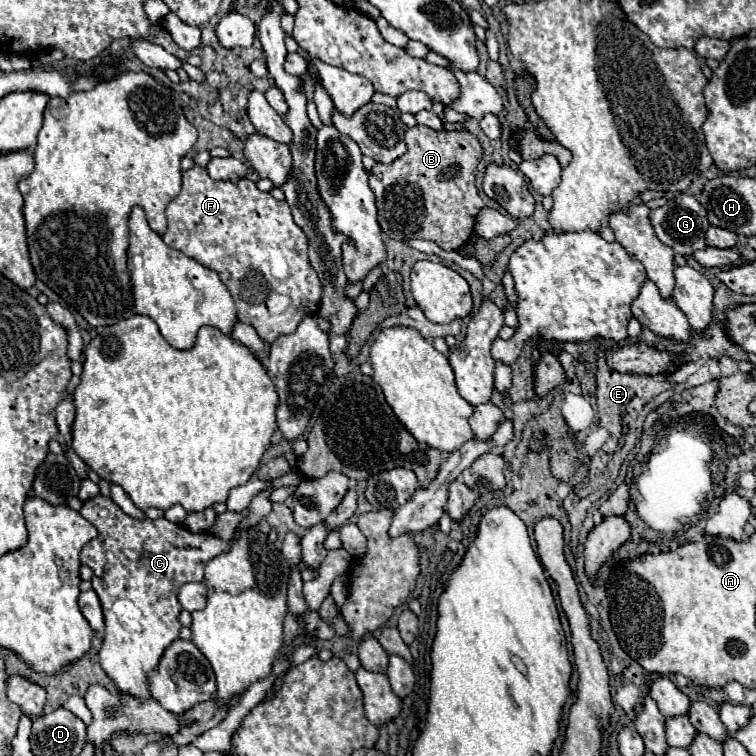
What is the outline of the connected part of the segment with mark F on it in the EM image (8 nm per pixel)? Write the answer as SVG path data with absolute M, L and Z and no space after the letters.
M194 166L182 174L182 192L168 204L166 218L168 230L162 240L170 248L184 252L202 266L214 270L236 302L238 320L252 326L264 342L272 344L278 336L292 334L302 318L318 314L322 284L308 260L308 238L292 220L290 206L278 202L270 192L260 192L252 180L212 180L206 168Z

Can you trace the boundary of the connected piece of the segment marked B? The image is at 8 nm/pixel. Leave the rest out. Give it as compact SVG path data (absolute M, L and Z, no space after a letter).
M414 126L406 130L408 152L392 164L374 164L370 170L370 188L376 194L378 224L394 240L424 238L440 244L444 250L458 250L472 236L476 216L484 208L484 202L476 190L476 166L482 158L482 146L478 138L466 130L462 132L436 132L426 126Z

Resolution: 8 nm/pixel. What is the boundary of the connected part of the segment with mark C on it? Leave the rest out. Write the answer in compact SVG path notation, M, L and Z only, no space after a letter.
M262 492L250 502L248 516L240 520L230 542L208 532L192 534L188 528L172 524L166 518L134 520L102 494L84 502L80 514L98 530L98 536L80 552L80 562L94 570L92 586L106 620L106 636L98 656L102 670L122 694L140 700L150 698L148 672L158 668L164 650L178 638L182 628L178 622L182 606L176 598L180 586L204 580L204 566L212 558L228 552L242 530L254 528L272 510L268 496L270 492Z

